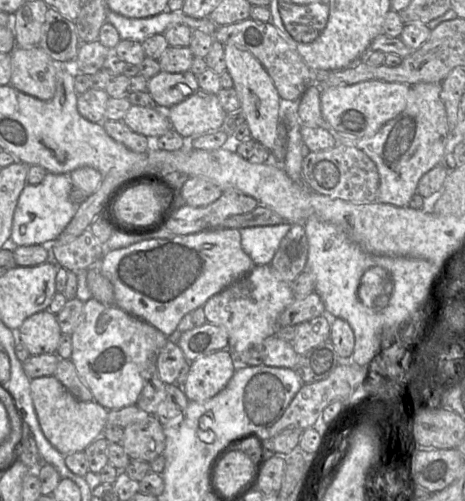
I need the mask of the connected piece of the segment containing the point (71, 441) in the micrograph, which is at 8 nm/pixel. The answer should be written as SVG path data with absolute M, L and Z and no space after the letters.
M53 375L31 380L31 397L41 429L47 440L63 455L84 451L103 435L109 410L96 401L76 399Z

